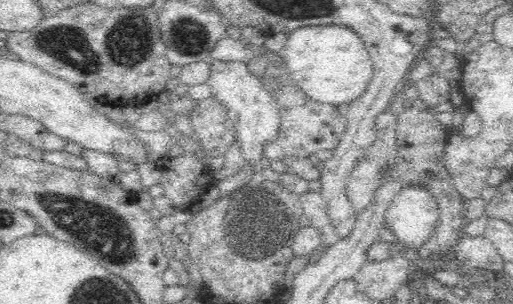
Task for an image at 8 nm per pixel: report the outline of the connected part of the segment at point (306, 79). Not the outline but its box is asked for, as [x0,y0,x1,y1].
[279,25,373,104]

